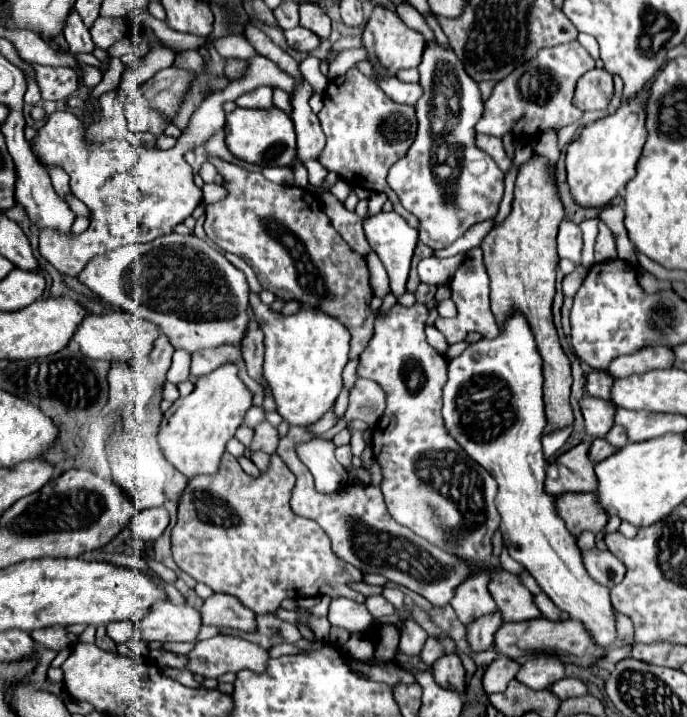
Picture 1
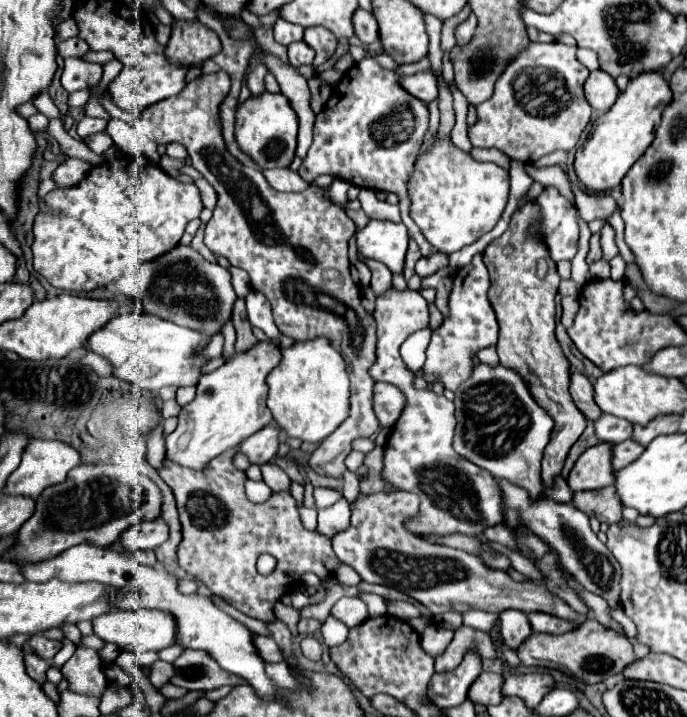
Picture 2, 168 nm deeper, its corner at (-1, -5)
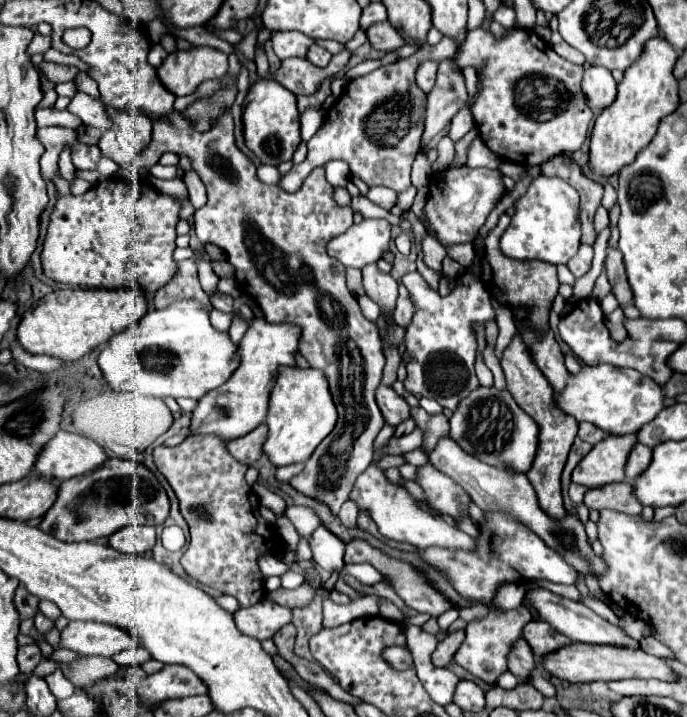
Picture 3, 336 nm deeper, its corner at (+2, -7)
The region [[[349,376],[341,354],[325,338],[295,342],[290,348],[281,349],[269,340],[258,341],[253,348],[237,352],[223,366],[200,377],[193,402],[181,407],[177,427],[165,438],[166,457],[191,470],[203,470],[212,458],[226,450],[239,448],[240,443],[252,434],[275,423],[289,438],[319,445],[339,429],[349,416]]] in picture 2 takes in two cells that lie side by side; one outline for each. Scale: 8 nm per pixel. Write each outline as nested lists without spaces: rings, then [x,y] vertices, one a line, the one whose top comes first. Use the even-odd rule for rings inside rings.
[[[313,338],[307,342],[295,342],[290,348],[281,349],[281,361],[267,376],[269,387],[267,405],[273,416],[273,423],[284,430],[289,438],[319,445],[330,434],[339,429],[349,416],[349,376],[341,354],[329,345],[325,338]]]
[[[269,340],[237,352],[223,366],[200,377],[193,402],[181,407],[177,427],[165,438],[166,457],[191,470],[203,470],[212,458],[226,450],[239,448],[252,434],[273,423],[267,405],[267,376],[281,361],[281,348]]]

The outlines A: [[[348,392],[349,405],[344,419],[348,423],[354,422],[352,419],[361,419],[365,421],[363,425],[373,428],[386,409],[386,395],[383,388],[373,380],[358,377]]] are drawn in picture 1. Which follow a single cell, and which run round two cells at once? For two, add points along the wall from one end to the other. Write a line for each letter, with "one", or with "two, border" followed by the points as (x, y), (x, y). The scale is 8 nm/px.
A: one

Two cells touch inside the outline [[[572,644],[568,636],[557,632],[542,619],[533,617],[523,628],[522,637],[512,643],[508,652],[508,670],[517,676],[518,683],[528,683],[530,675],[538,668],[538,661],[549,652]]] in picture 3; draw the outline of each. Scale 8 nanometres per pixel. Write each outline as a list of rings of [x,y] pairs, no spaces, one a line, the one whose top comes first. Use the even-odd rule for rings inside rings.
[[[535,617],[524,626],[522,637],[529,644],[530,651],[533,651],[537,661],[541,660],[542,656],[549,655],[549,652],[572,644],[568,636],[557,632],[547,622]]]
[[[520,637],[516,643],[512,643],[512,649],[508,652],[508,670],[517,676],[518,683],[528,683],[530,675],[538,668],[538,661],[525,638]]]

